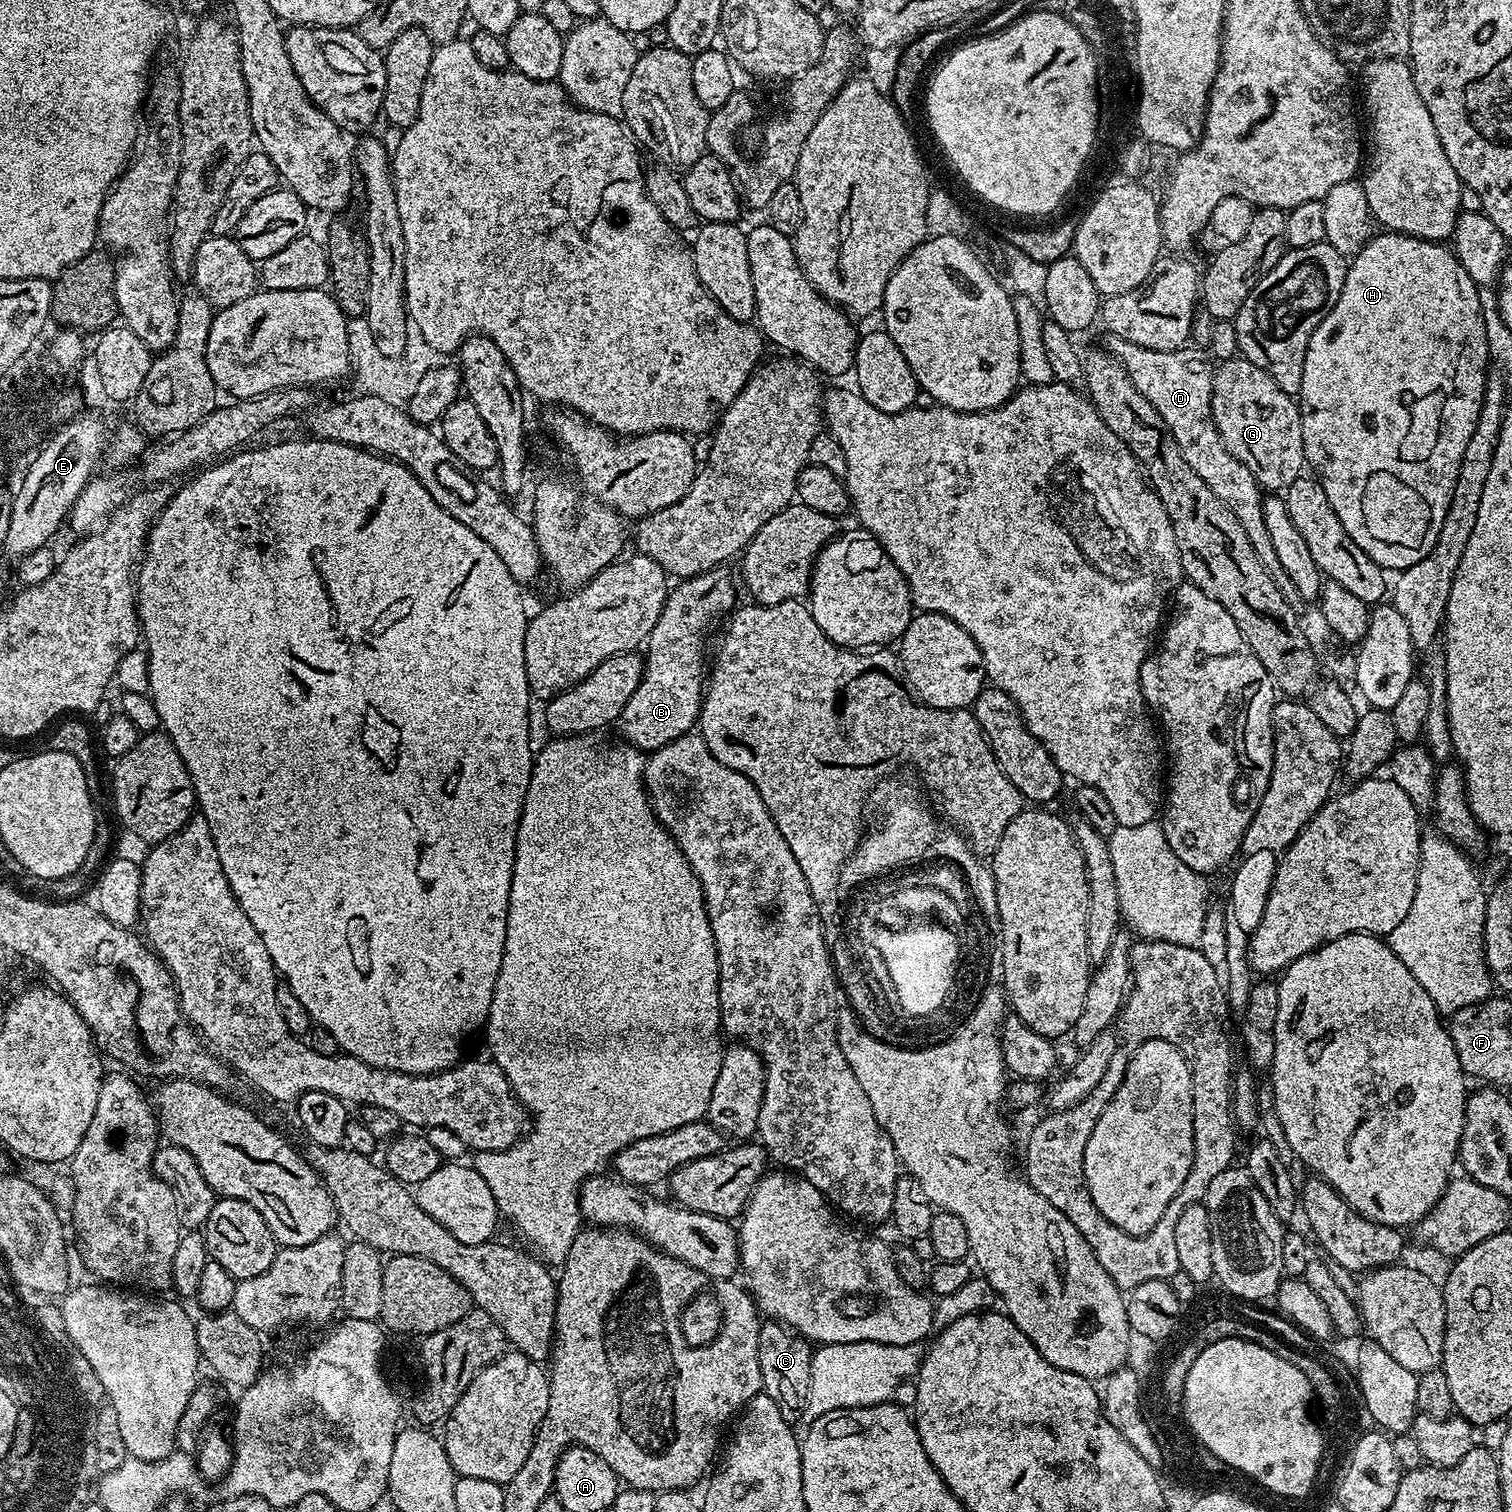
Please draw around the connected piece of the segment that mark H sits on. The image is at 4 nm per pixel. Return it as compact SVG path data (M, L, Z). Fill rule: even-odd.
M1384 230L1379 234L1373 235L1362 251L1351 257L1342 294L1338 294L1338 302L1334 302L1334 306L1326 314L1326 318L1322 318L1318 330L1314 330L1310 338L1298 403L1307 467L1313 468L1311 471L1315 479L1319 480L1322 490L1326 490L1326 498L1330 506L1334 506L1338 522L1346 526L1346 534L1350 534L1350 538L1354 538L1354 542L1362 546L1364 553L1374 563L1385 570L1403 570L1426 558L1434 542L1438 542L1438 530L1442 530L1442 518L1446 518L1446 510L1454 494L1454 482L1458 478L1458 466L1462 466L1462 454L1466 454L1470 434L1474 434L1474 426L1478 426L1490 359L1486 324L1479 305L1480 288L1463 268L1453 249L1434 240L1420 240L1417 236L1408 236L1405 232Z

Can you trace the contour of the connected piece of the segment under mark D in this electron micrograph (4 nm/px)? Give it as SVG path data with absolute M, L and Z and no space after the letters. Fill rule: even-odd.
M1109 335L1106 343L1107 351L1116 356L1126 366L1134 386L1146 394L1146 402L1162 414L1162 422L1174 434L1174 442L1178 442L1178 450L1182 450L1186 462L1190 462L1190 467L1194 469L1194 474L1234 510L1234 515L1238 517L1238 522L1242 522L1242 530L1246 530L1246 538L1250 538L1250 546L1254 546L1254 554L1266 566L1270 578L1282 590L1282 598L1290 602L1293 606L1301 603L1298 590L1294 590L1294 582L1286 578L1286 570L1282 570L1278 563L1274 545L1270 543L1270 534L1266 530L1266 518L1262 514L1265 493L1260 487L1260 483L1226 450L1218 430L1214 426L1212 417L1212 391L1214 390L1214 364L1207 351L1185 346L1173 352L1163 352L1162 350L1146 350L1146 346L1138 346L1126 342L1122 338Z

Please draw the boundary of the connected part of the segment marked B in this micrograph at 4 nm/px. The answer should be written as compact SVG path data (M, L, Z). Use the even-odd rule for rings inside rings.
M721 566L700 576L690 576L679 581L680 584L669 591L662 606L661 617L646 641L646 667L644 677L638 684L638 690L630 694L630 702L622 710L618 729L625 741L645 754L651 754L657 748L666 746L678 738L689 735L697 727L700 707L704 701L706 687L706 660L704 664L704 639L708 631L719 625L737 607L736 592L732 589L732 580L728 577L727 567Z

